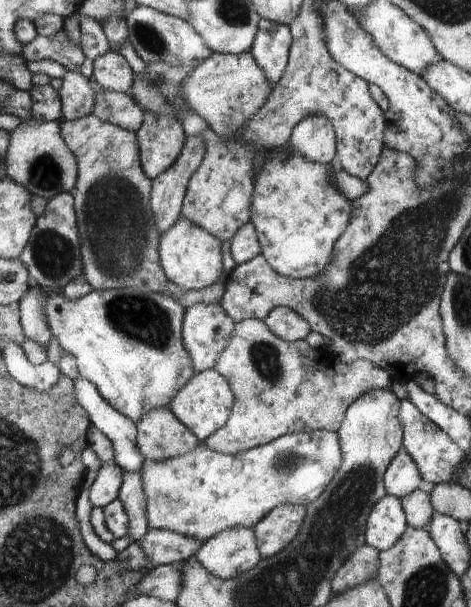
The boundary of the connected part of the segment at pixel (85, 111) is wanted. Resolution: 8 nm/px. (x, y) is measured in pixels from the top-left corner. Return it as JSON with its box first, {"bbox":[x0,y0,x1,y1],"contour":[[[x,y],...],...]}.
{"bbox":[60,70,96,120],"contour":[[[68,70],[63,77],[63,87],[60,91],[62,99],[62,120],[78,120],[94,113],[96,105],[96,91],[92,88],[90,78],[83,73]]]}

